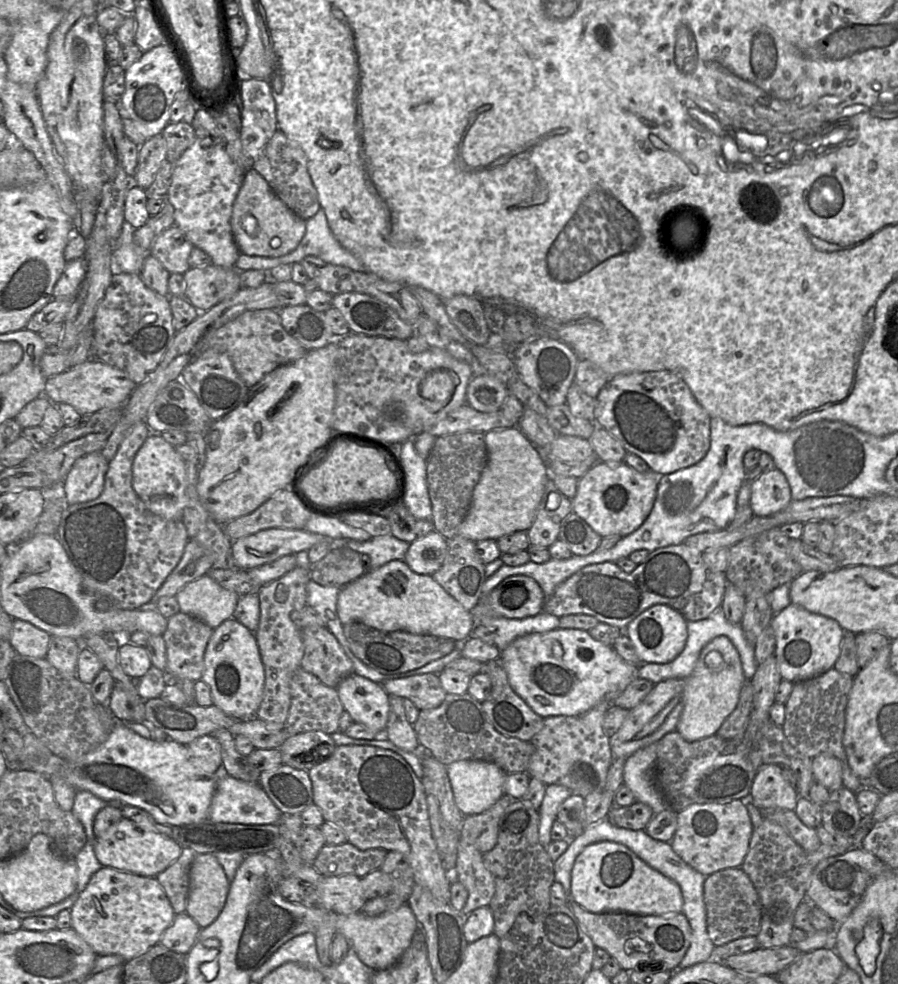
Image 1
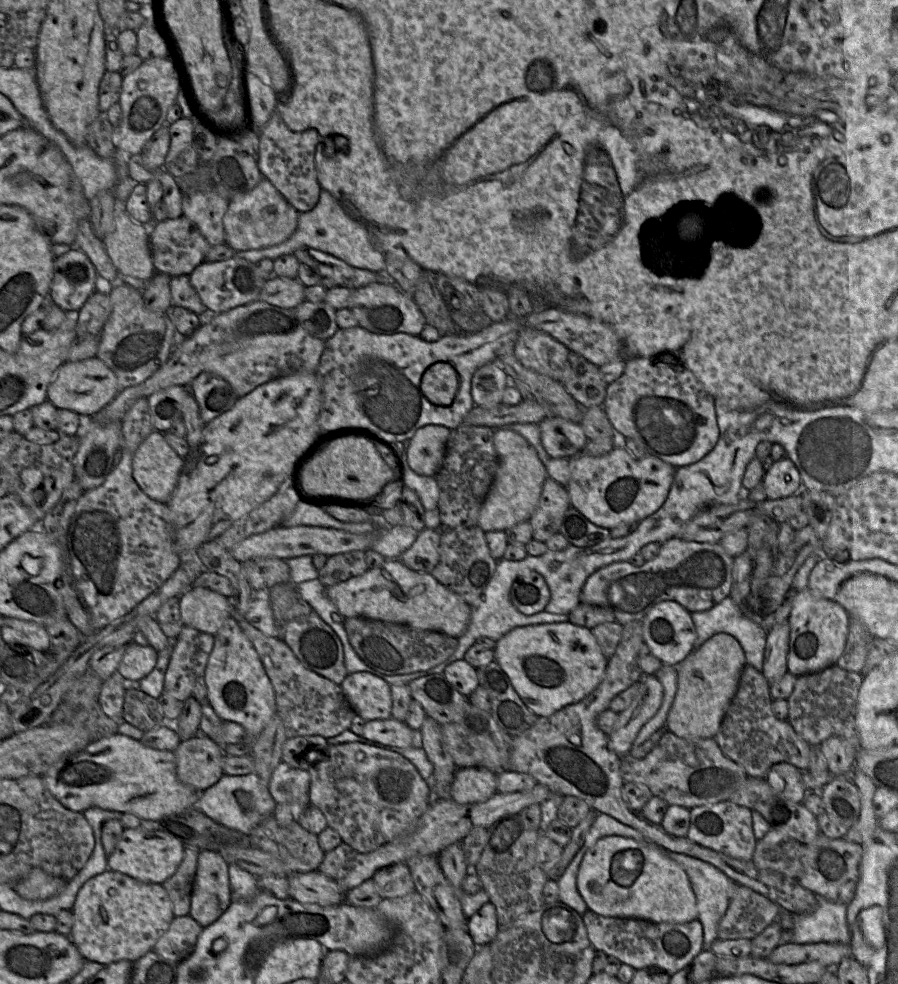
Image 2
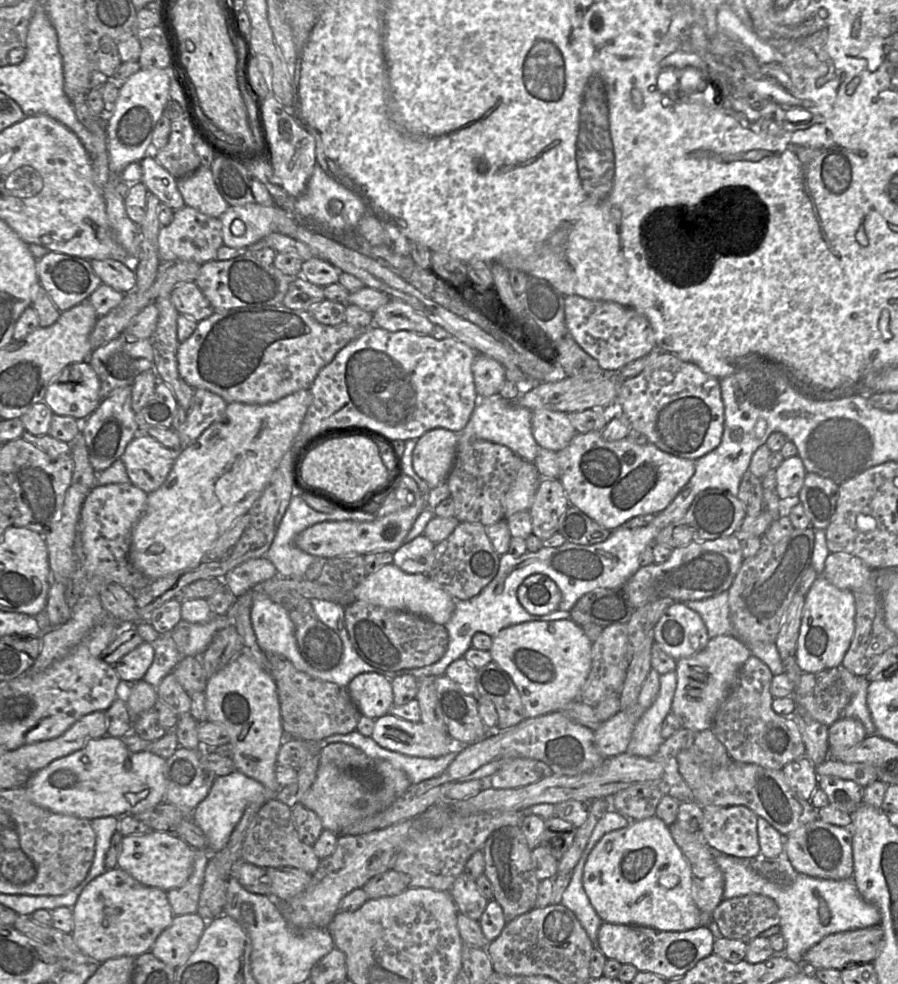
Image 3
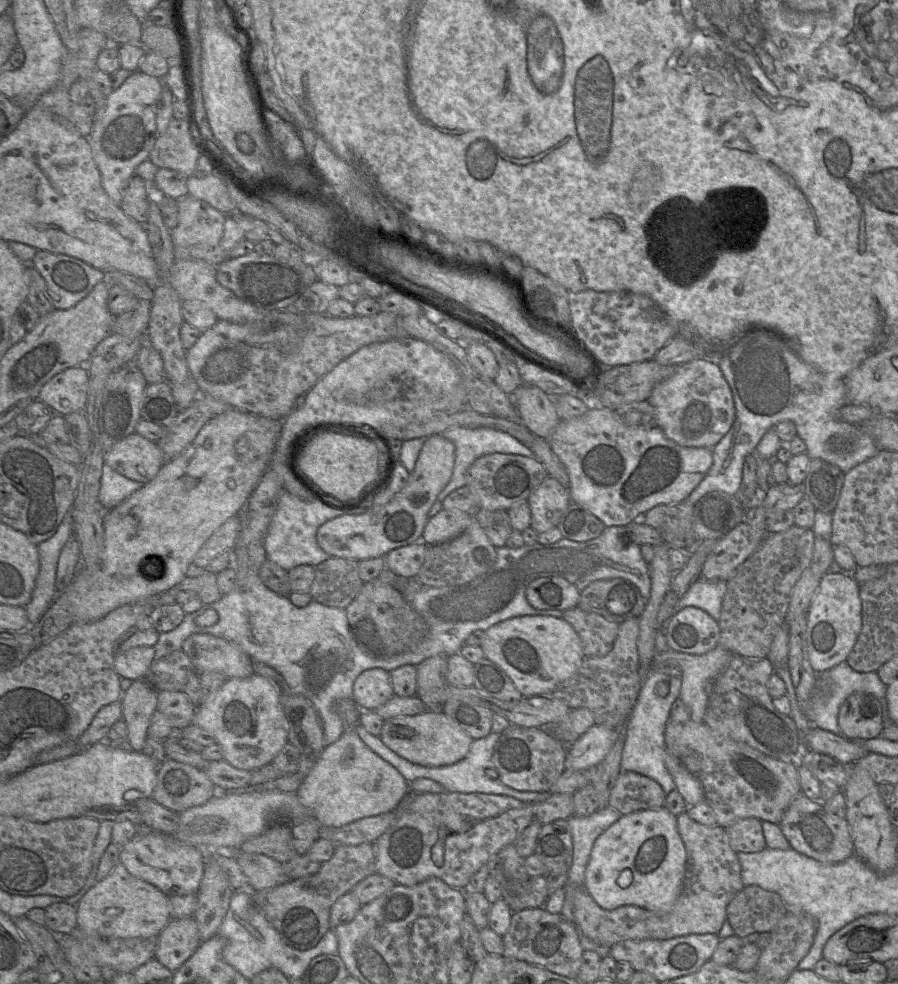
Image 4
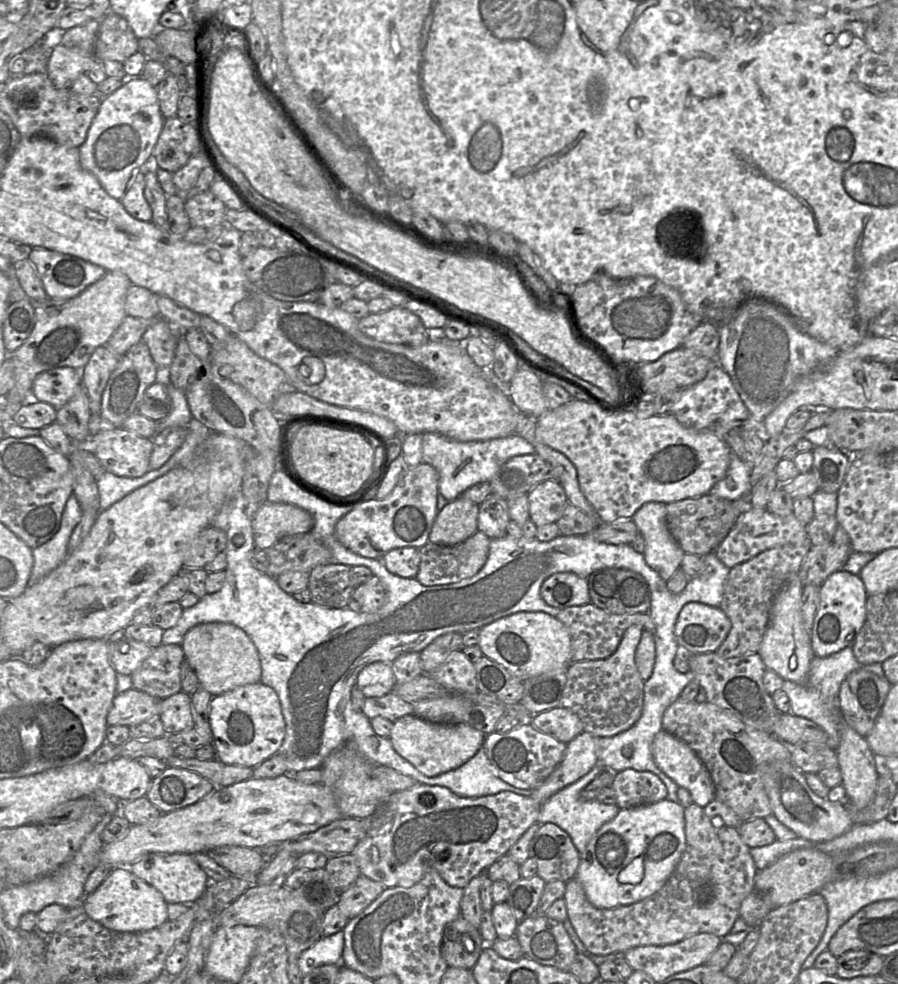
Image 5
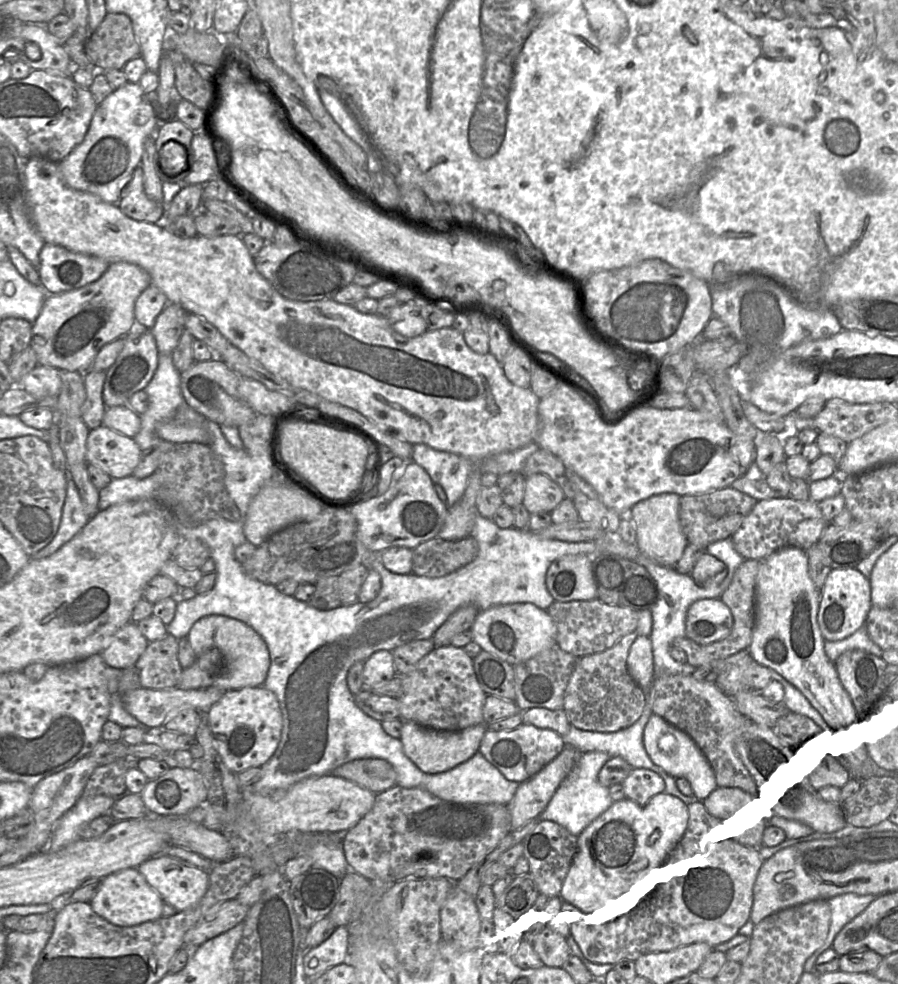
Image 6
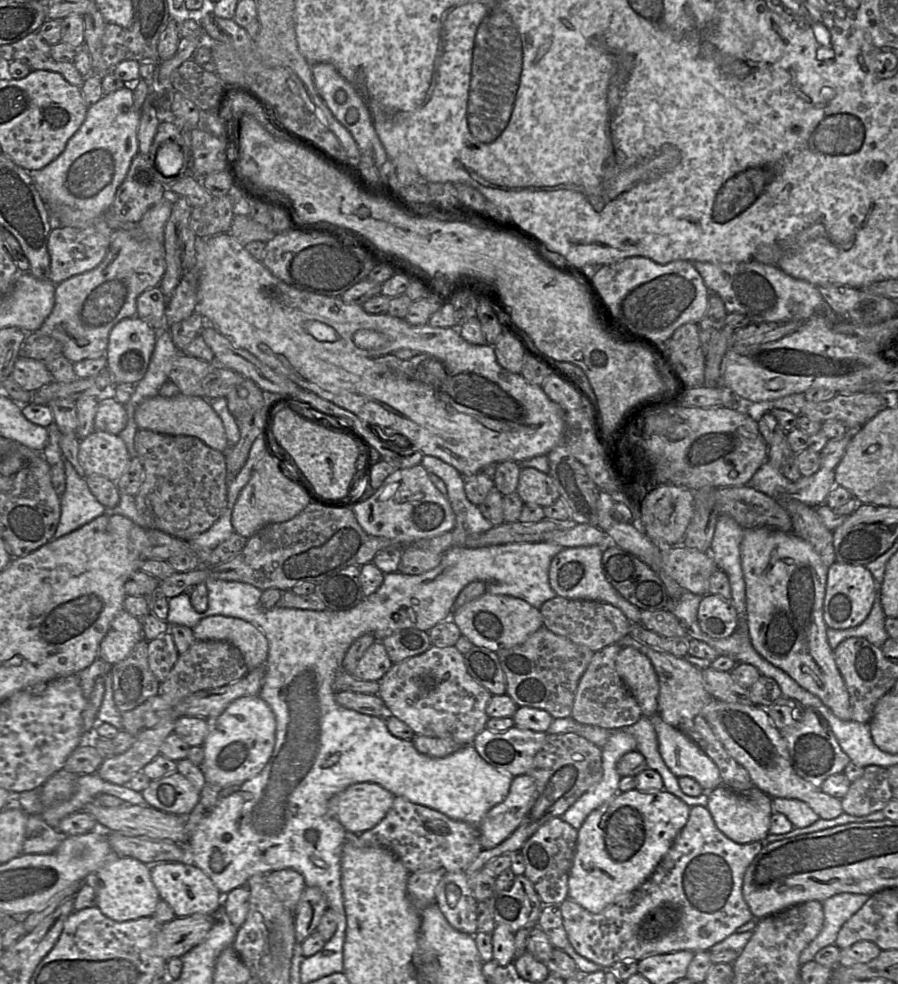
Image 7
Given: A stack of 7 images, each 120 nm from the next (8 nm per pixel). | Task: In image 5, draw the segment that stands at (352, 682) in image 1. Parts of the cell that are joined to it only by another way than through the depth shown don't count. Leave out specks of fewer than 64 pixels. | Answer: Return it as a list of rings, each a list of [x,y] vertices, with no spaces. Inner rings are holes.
[[[374,662],[367,665],[359,672],[355,686],[365,698],[387,695],[396,686],[392,664]]]

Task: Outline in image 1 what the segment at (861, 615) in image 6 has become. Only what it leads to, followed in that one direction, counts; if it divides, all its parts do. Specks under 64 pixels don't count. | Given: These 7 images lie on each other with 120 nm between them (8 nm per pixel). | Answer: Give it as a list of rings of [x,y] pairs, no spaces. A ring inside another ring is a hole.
[[[794,603],[774,614],[770,626],[776,638],[774,656],[780,675],[793,683],[811,679],[831,669],[840,654],[840,644],[846,633],[836,620],[812,613]]]

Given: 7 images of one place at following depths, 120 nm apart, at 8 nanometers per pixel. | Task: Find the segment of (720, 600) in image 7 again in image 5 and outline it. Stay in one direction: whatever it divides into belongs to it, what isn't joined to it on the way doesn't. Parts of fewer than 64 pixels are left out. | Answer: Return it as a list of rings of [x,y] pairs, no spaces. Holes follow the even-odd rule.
[[[689,602],[678,615],[674,634],[681,649],[700,654],[717,651],[730,629],[731,621],[720,607]]]

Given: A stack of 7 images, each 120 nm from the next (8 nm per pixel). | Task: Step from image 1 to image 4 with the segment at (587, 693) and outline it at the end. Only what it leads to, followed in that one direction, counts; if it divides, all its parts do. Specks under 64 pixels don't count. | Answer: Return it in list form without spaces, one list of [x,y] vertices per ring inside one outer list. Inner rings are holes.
[[[519,616],[502,621],[485,631],[480,645],[485,657],[498,665],[513,681],[523,698],[555,694],[585,660],[581,640],[570,623],[552,616]]]

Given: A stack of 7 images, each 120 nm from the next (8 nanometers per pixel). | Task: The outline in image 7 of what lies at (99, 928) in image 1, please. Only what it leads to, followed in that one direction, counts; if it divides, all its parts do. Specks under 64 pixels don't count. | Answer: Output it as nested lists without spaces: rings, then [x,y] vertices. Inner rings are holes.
[[[118,857],[115,860],[104,864],[95,873],[90,875],[87,884],[91,884],[95,889],[97,896],[97,907],[108,918],[117,921],[125,922],[136,920],[143,917],[151,917],[154,915],[156,906],[161,897],[151,879],[150,867],[143,862],[131,857]]]

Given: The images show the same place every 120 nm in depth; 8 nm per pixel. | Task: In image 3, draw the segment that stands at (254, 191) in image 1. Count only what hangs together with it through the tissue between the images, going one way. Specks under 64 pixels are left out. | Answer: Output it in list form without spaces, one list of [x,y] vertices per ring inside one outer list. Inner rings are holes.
[[[229,206],[219,219],[223,244],[231,248],[248,247],[276,232],[273,206]]]

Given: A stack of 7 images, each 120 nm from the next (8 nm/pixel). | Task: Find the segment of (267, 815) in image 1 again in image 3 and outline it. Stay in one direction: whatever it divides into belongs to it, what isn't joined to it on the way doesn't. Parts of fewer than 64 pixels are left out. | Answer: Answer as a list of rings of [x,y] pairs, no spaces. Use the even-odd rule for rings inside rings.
[[[234,771],[225,776],[218,775],[207,797],[197,805],[189,819],[193,820],[205,833],[208,840],[208,850],[206,851],[210,855],[215,854],[227,844],[249,804],[264,805],[266,802],[276,799],[277,793],[240,771]]]

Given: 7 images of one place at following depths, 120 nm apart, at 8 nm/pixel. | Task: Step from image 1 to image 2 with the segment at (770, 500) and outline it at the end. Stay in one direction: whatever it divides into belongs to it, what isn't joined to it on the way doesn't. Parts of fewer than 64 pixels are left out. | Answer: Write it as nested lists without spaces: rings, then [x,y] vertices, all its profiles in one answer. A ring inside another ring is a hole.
[[[789,458],[774,462],[762,479],[768,500],[790,497],[802,489],[800,473]]]

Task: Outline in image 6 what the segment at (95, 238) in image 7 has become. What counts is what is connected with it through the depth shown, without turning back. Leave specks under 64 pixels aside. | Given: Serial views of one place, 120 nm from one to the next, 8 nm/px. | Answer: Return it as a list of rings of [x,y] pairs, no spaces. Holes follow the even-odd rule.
[[[45,244],[37,271],[41,286],[49,294],[80,288],[99,279],[110,263],[100,257],[73,252],[65,247]]]

